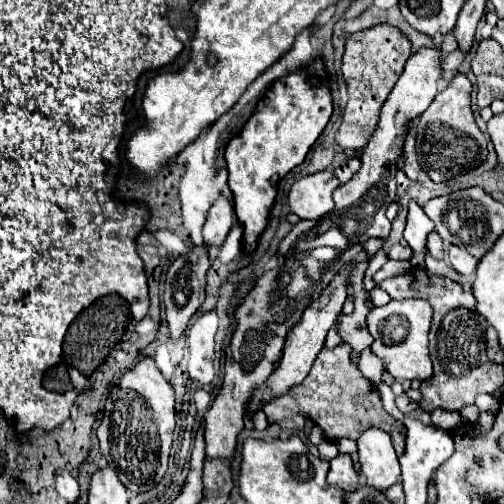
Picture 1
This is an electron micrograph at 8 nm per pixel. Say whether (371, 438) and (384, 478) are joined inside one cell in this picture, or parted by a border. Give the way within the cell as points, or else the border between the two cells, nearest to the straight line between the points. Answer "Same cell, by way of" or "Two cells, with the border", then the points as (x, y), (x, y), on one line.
Same cell, by way of (380, 461)

